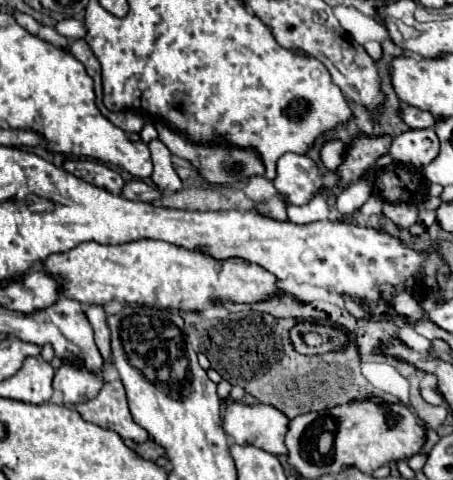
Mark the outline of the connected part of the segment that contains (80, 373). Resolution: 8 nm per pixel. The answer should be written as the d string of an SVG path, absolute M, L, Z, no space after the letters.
M62 362L54 376L54 390L60 390L64 404L78 404L94 398L104 386L102 372L94 374L86 368L76 368L70 362Z

